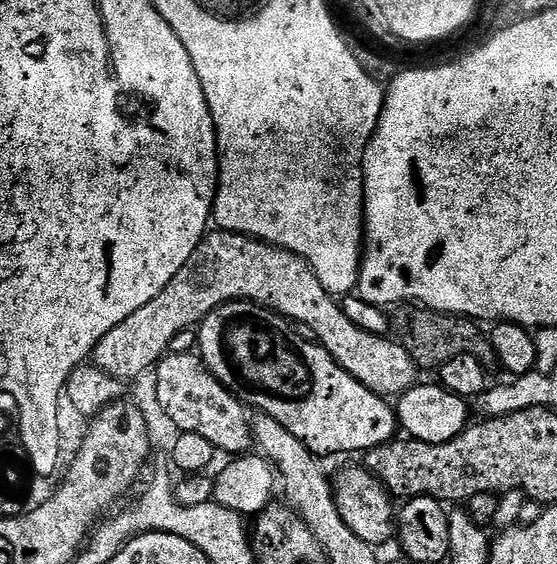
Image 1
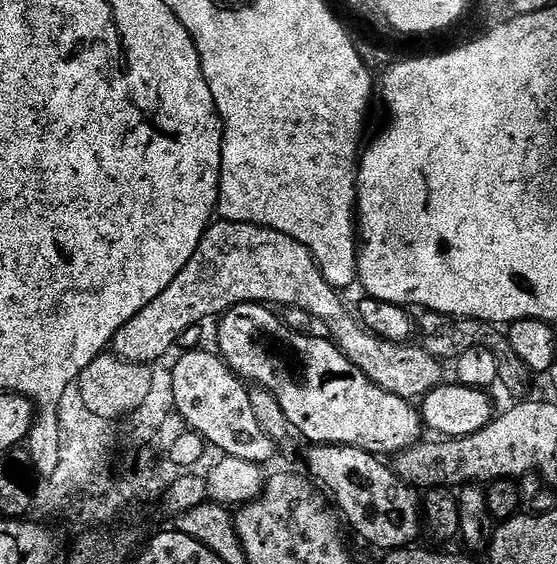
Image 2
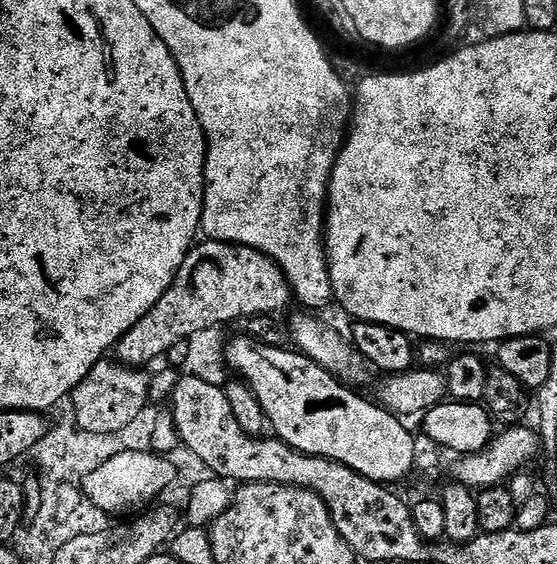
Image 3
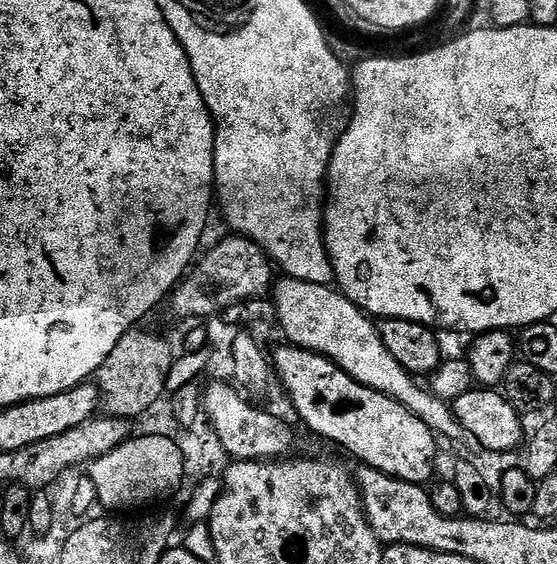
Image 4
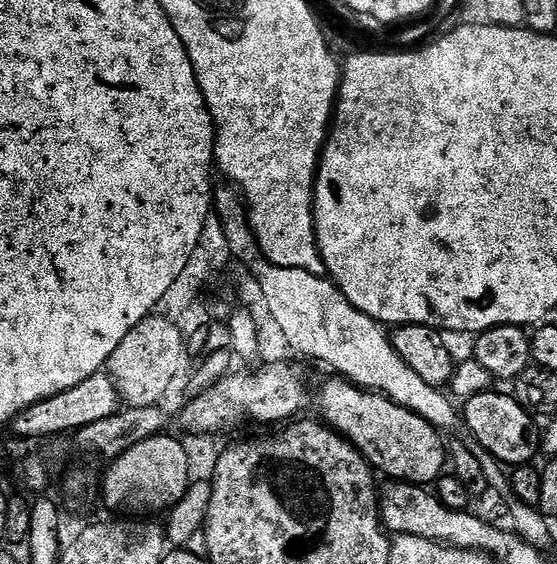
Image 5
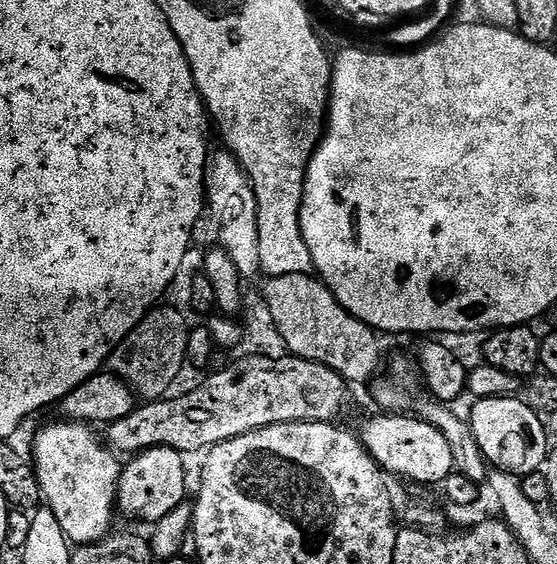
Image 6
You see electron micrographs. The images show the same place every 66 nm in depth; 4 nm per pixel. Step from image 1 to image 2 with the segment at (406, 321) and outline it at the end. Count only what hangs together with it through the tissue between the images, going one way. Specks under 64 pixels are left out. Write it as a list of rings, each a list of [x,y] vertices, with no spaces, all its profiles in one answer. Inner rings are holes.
[[[425,313],[421,322],[418,322],[418,344],[425,352],[441,362],[452,362],[466,350],[474,347],[482,347],[490,350],[494,357],[497,370],[497,383],[504,386],[512,394],[523,392],[523,386],[530,379],[530,374],[525,369],[521,360],[514,354],[509,344],[507,335],[493,324],[483,323],[481,320],[466,319],[464,317],[453,317],[438,315],[436,313]]]

